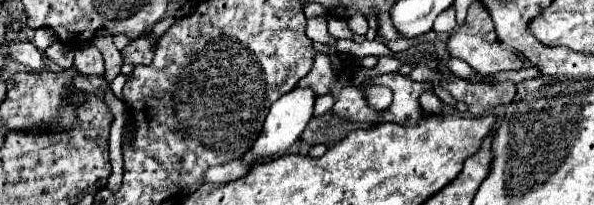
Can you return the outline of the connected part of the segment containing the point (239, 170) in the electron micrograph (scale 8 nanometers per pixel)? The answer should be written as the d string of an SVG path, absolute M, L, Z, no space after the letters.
M242 158L240 160L232 160L228 164L222 164L222 166L216 166L216 168L210 168L208 174L206 174L206 182L214 182L214 184L224 184L228 180L236 180L240 176L244 176L250 166L256 164L256 162L250 162L250 164L242 164Z

